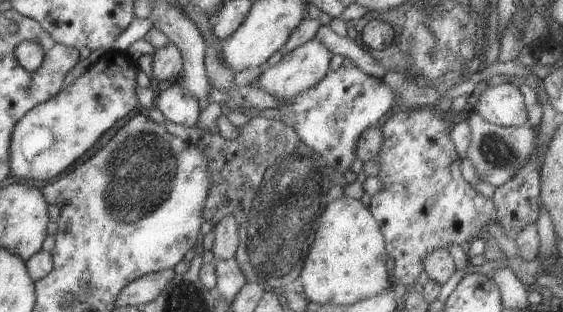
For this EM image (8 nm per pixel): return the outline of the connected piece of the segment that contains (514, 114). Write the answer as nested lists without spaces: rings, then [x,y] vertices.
[[[511,82],[484,87],[477,96],[475,110],[485,121],[503,127],[527,124],[524,97]]]

